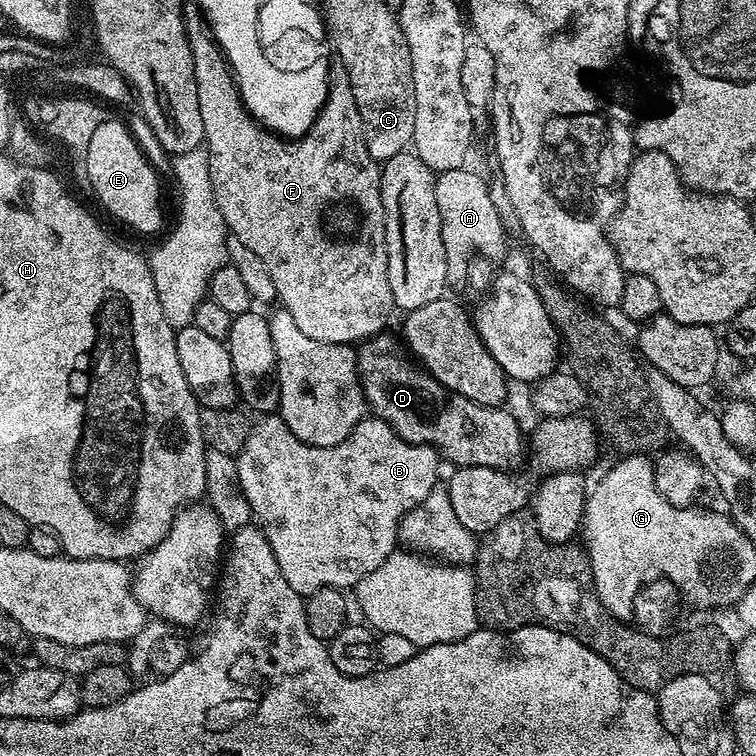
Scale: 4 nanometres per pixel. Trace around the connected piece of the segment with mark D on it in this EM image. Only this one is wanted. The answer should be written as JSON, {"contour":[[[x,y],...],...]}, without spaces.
{"contour":[[[388,335],[363,341],[356,354],[364,399],[375,419],[386,421],[406,442],[436,449],[456,468],[486,466],[512,470],[523,456],[525,459],[526,432],[507,412],[507,407],[484,408],[462,394],[450,391],[420,367],[397,337],[396,341]]]}

